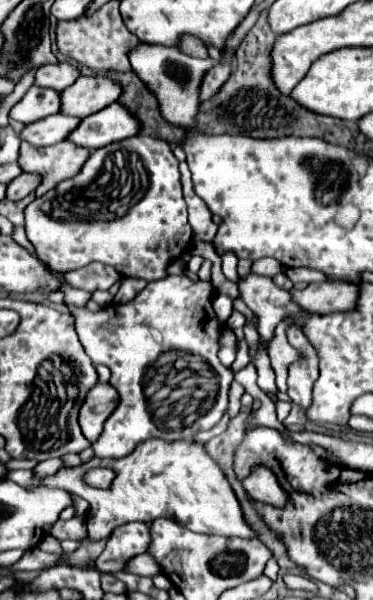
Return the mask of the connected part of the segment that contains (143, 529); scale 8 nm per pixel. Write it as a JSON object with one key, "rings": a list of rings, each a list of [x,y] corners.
{"rings":[[[130,522],[118,526],[104,552],[96,558],[96,566],[120,566],[126,568],[128,560],[132,560],[138,554],[144,554],[150,544],[150,528],[142,522]]]}

